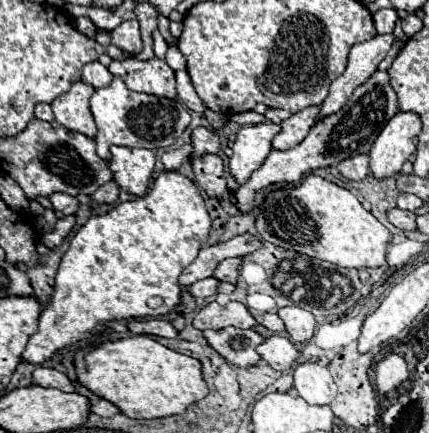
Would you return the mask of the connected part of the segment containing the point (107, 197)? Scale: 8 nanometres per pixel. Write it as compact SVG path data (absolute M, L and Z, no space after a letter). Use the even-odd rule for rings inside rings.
M108 181L96 193L92 193L92 199L98 203L114 203L118 199L118 193L120 193L120 187L114 181Z

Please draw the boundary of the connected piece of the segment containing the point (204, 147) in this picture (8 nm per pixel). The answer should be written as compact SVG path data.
M196 127L192 131L192 143L194 143L194 155L220 151L220 137L216 135L214 129L208 127Z

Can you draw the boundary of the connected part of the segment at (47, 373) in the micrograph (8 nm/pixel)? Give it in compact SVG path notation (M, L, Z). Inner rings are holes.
M36 367L34 369L34 383L40 387L56 387L60 391L74 391L70 379L64 373L50 369L50 367Z

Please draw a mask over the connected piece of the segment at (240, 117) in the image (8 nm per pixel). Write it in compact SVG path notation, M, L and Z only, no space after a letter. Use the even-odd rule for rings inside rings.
M246 111L246 113L232 113L230 121L236 121L238 125L250 125L250 123L262 123L266 121L266 117L258 115L256 111Z

